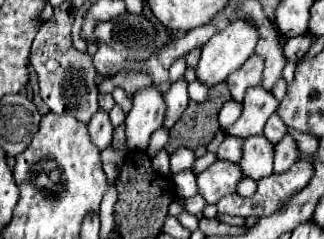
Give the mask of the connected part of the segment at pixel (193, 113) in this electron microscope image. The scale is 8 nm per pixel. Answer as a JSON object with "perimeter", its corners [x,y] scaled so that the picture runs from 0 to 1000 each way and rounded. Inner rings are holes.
{"perimeter":[[[673,360],[636,427],[623,435],[593,427],[574,452],[568,485],[531,527],[512,636],[531,644],[543,619],[605,628],[611,611],[642,611],[642,594],[679,544],[673,527],[679,452],[685,452],[685,360]],[[562,536],[574,552],[562,552]]]}

